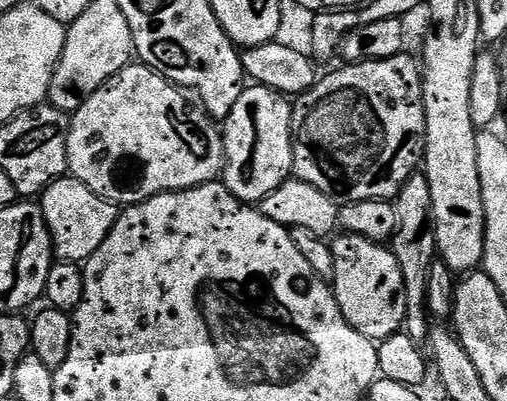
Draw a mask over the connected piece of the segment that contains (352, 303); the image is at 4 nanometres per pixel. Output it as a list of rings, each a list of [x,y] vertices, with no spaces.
[[[350,232],[338,235],[332,241],[331,247],[333,249],[331,287],[343,318],[347,318],[349,325],[359,330],[359,334],[374,342],[398,335],[405,327],[407,294],[399,262],[396,261],[391,248]]]

